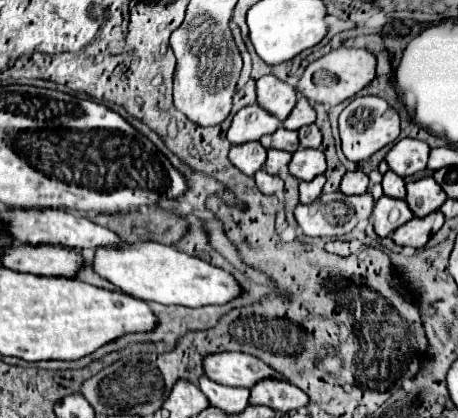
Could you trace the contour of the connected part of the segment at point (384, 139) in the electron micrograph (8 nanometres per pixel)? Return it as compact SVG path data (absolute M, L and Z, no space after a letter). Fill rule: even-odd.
M362 96L354 98L340 114L340 138L342 150L348 160L360 162L376 154L380 148L392 144L400 134L400 116L396 108L392 108L384 98L378 96Z

